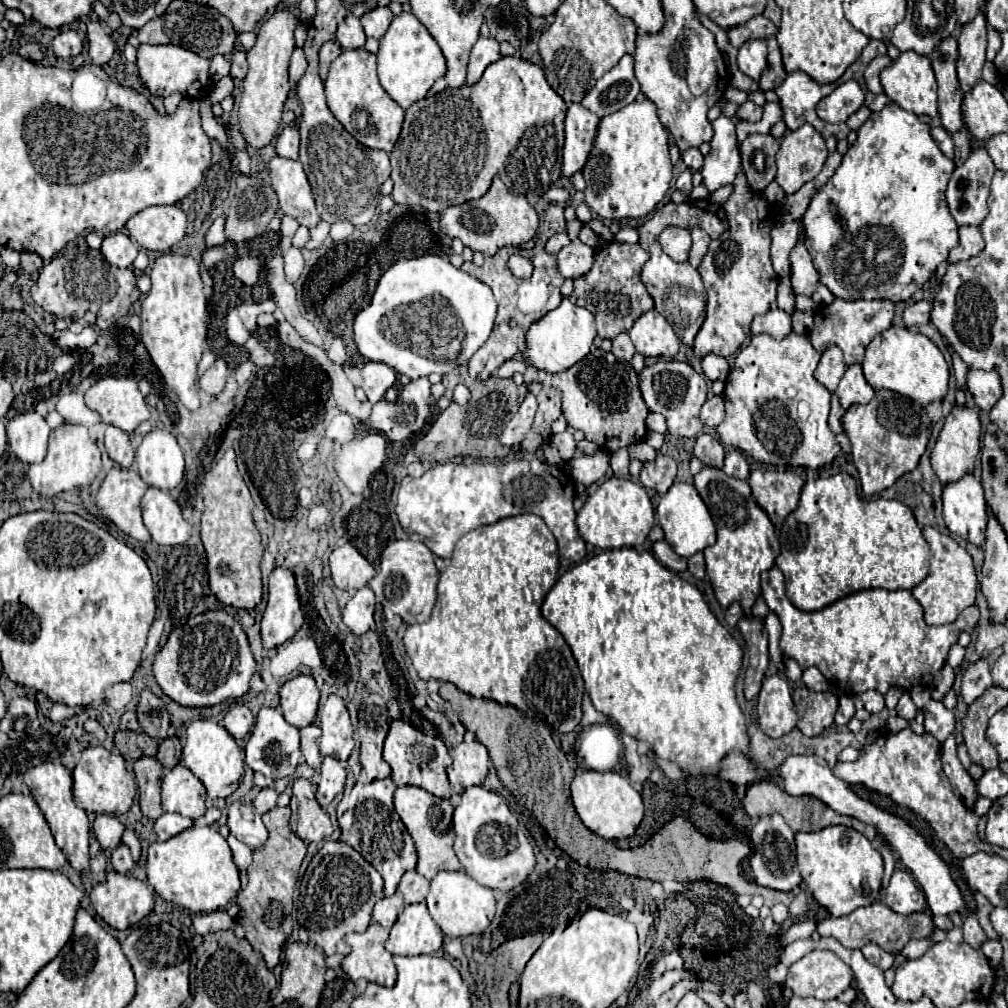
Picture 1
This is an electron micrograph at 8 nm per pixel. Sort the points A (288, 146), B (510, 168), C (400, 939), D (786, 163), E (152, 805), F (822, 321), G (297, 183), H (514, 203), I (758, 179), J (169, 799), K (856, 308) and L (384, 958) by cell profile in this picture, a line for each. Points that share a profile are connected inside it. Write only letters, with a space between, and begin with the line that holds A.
A
B
C
D
E
F K
G
H
I
J
L

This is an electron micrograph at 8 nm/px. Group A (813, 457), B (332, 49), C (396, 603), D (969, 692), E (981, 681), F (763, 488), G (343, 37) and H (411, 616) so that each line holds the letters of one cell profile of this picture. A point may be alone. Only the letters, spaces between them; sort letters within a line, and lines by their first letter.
A
B
C H
D E
F
G

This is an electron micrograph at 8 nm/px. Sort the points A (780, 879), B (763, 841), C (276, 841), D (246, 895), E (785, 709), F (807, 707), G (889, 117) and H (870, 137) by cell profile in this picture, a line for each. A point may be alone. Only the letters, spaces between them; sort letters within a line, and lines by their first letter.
A B
C D
E
F
G H

